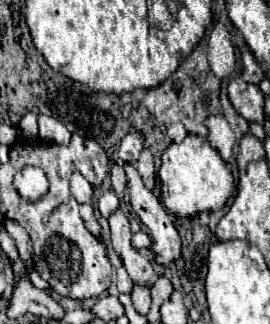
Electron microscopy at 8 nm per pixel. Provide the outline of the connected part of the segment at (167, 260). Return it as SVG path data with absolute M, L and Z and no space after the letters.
M124 164L124 170L128 178L126 196L130 200L130 212L146 226L146 232L152 238L150 250L154 260L166 268L180 256L180 234L160 200L142 184L138 170L132 164Z

